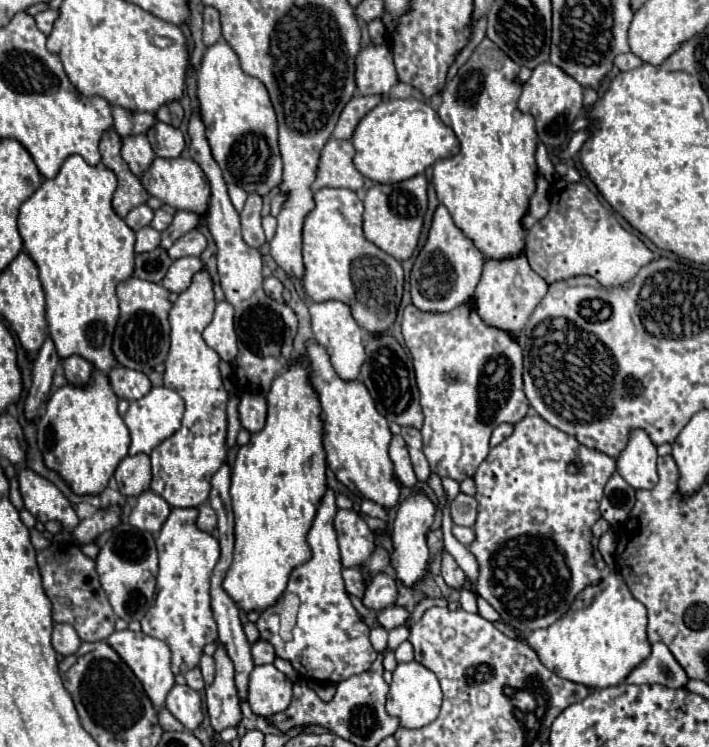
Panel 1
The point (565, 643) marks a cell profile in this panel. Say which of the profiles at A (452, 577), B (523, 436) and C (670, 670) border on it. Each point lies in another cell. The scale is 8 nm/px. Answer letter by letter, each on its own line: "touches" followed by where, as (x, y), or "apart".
A: apart
B: touches (567, 608)
C: touches (639, 663)

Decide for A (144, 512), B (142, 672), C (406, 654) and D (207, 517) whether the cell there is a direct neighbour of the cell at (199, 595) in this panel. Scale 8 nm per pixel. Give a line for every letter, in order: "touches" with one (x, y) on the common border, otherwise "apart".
A: touches (163, 522)
B: touches (167, 647)
C: apart
D: touches (198, 527)

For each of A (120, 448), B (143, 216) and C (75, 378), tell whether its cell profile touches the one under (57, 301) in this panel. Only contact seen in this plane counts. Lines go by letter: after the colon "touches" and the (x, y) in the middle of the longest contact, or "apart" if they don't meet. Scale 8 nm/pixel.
A: touches (101, 371)
B: touches (128, 226)
C: touches (81, 357)

